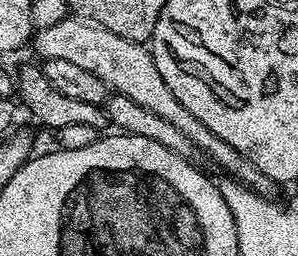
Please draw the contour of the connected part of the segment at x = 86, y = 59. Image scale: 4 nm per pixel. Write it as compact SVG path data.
M71 19L56 20L53 24L46 25L41 32L39 29L35 33L34 45L36 44L36 52L41 61L59 58L65 62L74 62L74 66L94 74L94 78L102 81L115 95L130 98L130 102L138 102L138 106L150 110L150 114L158 114L158 118L170 122L170 126L177 130L182 130L182 134L186 134L201 153L205 152L214 163L225 168L229 177L240 181L254 192L271 193L273 181L268 180L266 174L262 174L262 170L254 166L254 162L234 150L234 146L222 142L218 134L206 130L206 126L202 126L202 122L198 122L198 118L194 118L194 114L190 114L190 110L186 110L186 106L182 106L182 102L174 98L170 86L166 86L166 78L162 78L162 74L158 74L158 66L154 66L151 51L144 44L130 38L121 38L119 34L106 30L106 26L98 26L91 20Z

